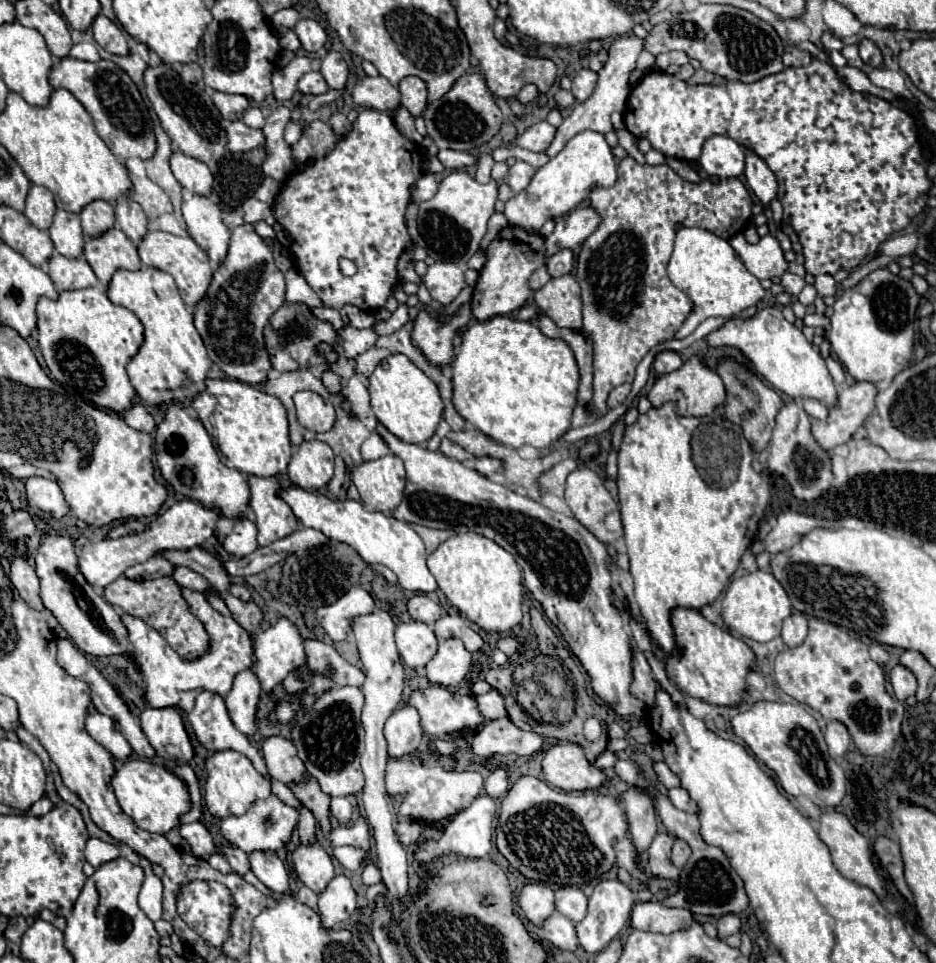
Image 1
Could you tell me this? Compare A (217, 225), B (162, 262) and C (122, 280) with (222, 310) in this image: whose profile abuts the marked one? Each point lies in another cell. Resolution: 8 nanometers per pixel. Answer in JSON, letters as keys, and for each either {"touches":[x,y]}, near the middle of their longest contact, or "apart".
{"A":{"touches":[227,250]},"B":{"touches":[207,288]},"C":{"touches":[201,338]}}

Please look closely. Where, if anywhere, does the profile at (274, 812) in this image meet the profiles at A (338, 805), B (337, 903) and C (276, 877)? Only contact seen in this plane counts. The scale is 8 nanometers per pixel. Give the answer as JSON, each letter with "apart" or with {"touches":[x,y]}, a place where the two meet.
{"A":"apart","B":"apart","C":{"touches":[263,851]}}

